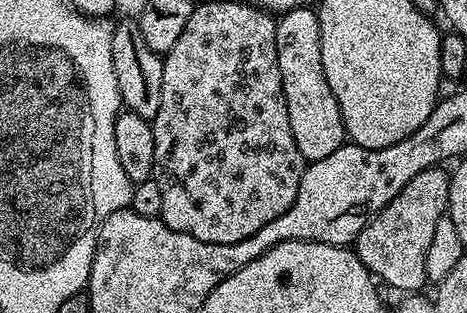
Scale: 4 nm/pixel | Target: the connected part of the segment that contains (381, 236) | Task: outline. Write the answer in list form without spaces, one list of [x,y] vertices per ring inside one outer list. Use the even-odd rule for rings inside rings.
[[[443,168],[417,172],[417,176],[413,176],[413,180],[393,196],[389,205],[378,210],[371,222],[361,228],[353,243],[355,255],[382,285],[401,288],[404,292],[419,292],[428,285],[425,252],[429,252],[437,220],[448,213],[450,187],[451,179]]]

